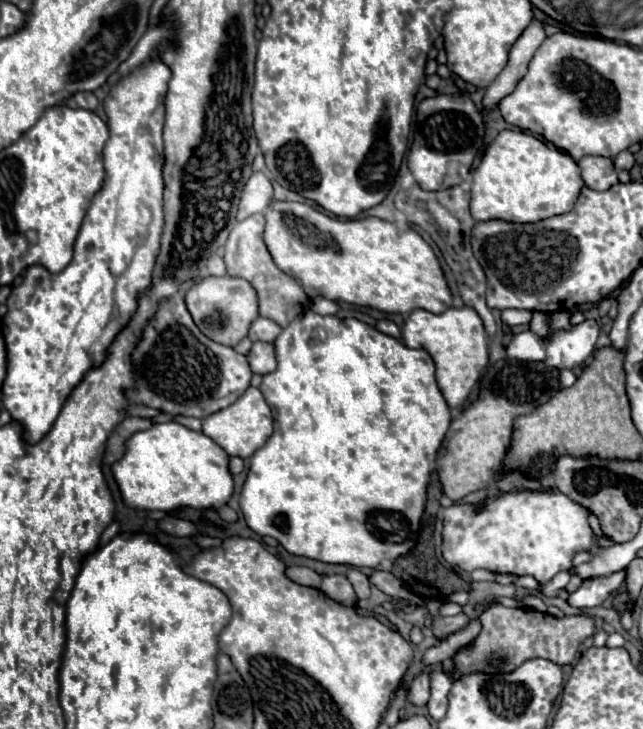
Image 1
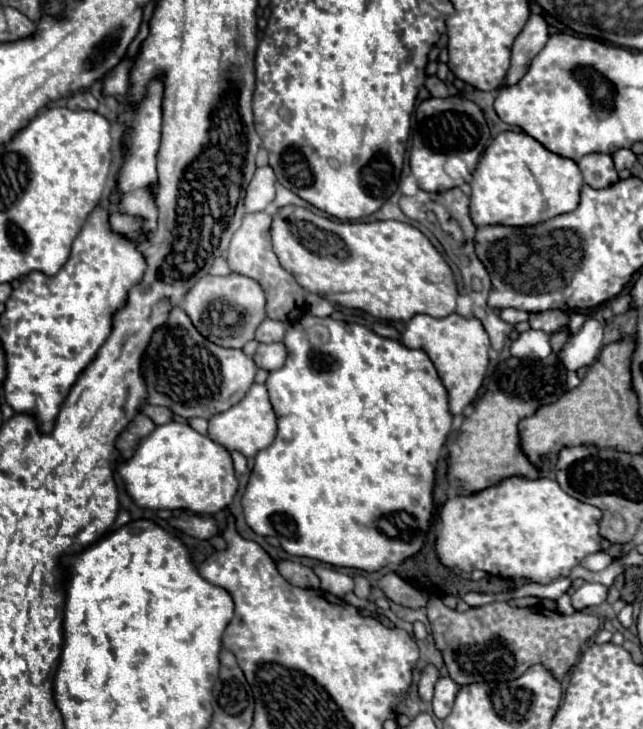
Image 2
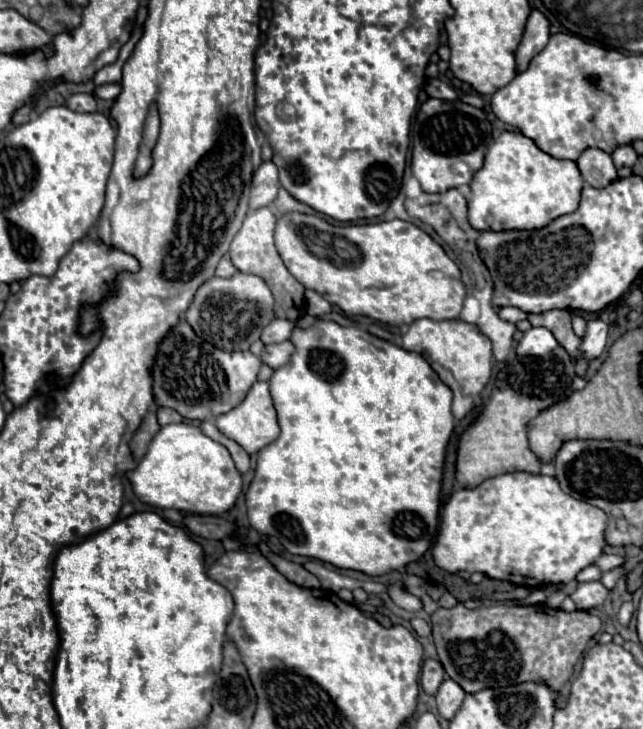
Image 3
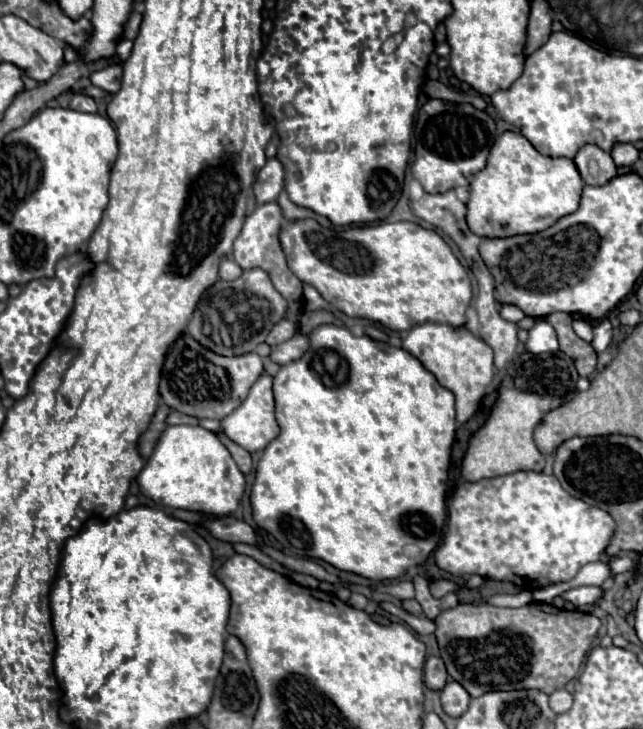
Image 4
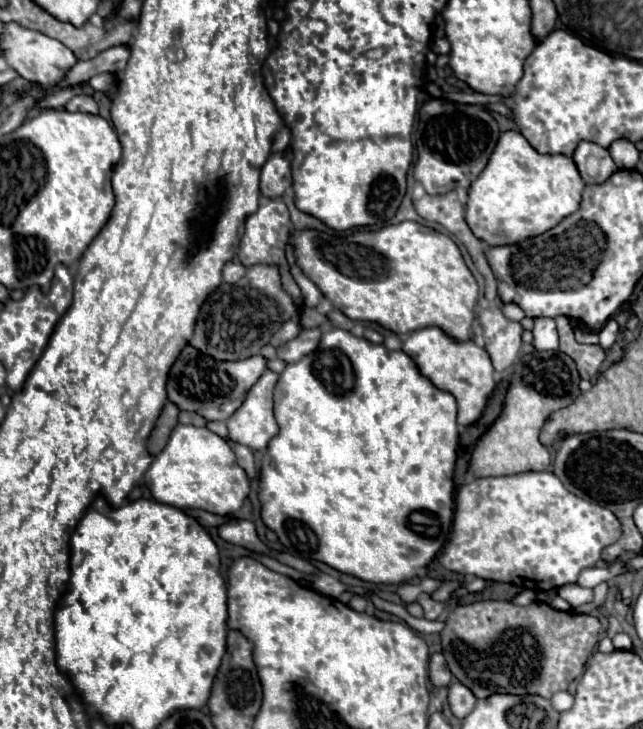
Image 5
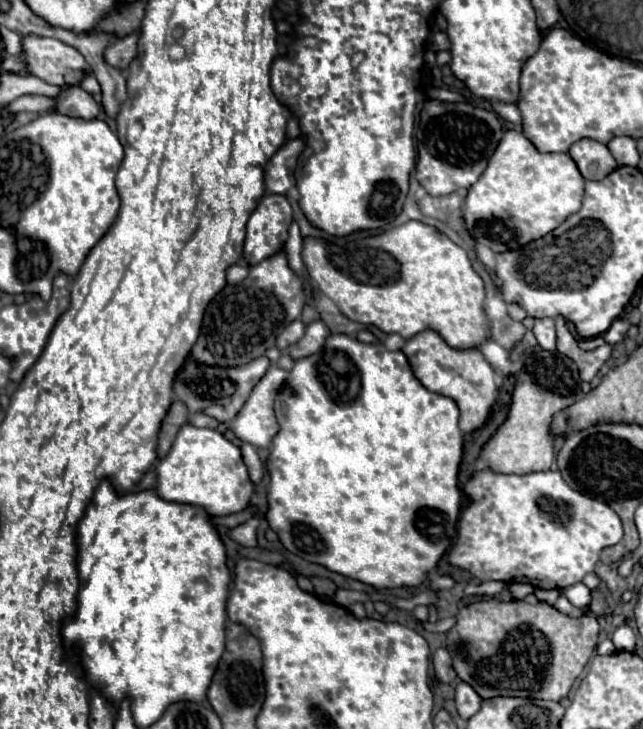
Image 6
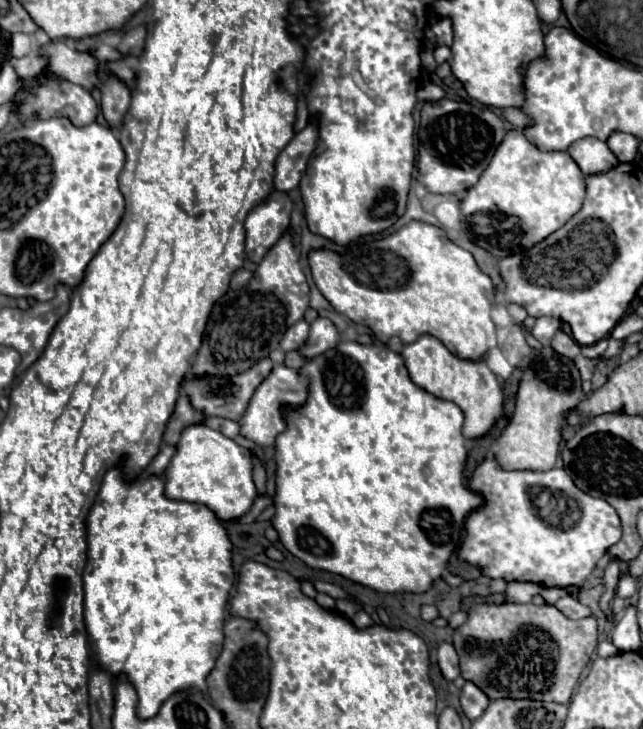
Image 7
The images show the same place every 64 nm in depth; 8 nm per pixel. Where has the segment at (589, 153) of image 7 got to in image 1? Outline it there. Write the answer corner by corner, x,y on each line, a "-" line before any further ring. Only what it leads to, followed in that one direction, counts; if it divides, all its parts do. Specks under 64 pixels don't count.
584,156
578,162
582,170
582,180
592,190
608,190
618,184
618,174
610,158
604,156

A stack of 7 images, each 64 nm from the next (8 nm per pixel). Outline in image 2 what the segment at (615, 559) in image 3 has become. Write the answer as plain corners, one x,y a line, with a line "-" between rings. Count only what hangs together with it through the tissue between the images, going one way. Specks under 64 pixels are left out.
600,550
600,552
590,554
588,558
584,558
584,560
582,560
582,566
588,568
588,570
592,570
592,572
598,572
598,570
608,568
612,562
614,562
614,556
610,556
608,552
602,552
602,550

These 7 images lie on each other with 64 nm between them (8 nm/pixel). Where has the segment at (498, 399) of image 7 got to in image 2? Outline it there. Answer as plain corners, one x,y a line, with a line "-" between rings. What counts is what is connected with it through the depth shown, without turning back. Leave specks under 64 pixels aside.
418,314
406,324
406,330
402,332
402,344
406,348
420,348
430,356
442,384
448,390
450,412
454,416
462,414
464,408
476,398
488,370
490,338
486,336
482,324
476,318
466,320
460,314
450,314
446,318
430,318
426,314

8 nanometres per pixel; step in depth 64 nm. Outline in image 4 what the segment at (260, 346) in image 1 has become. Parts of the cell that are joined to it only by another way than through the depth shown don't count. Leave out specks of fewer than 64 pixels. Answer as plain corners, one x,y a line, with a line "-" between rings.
298,332
294,338
278,344
278,346
272,346
270,358
278,364
290,364
290,362
298,360
302,356
302,352
306,352
306,348
310,348
310,340
306,334

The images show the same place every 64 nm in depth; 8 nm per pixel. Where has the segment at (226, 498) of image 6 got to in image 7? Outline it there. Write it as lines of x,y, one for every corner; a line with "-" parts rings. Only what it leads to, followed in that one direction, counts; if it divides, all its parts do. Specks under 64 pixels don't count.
196,424
188,426
182,432
180,442
176,444
176,454
166,466
166,490
164,494
172,500
186,500
208,506
220,520
234,520
244,516
256,496
258,490
252,480
254,462
252,452
238,446
232,438
226,438
224,434

